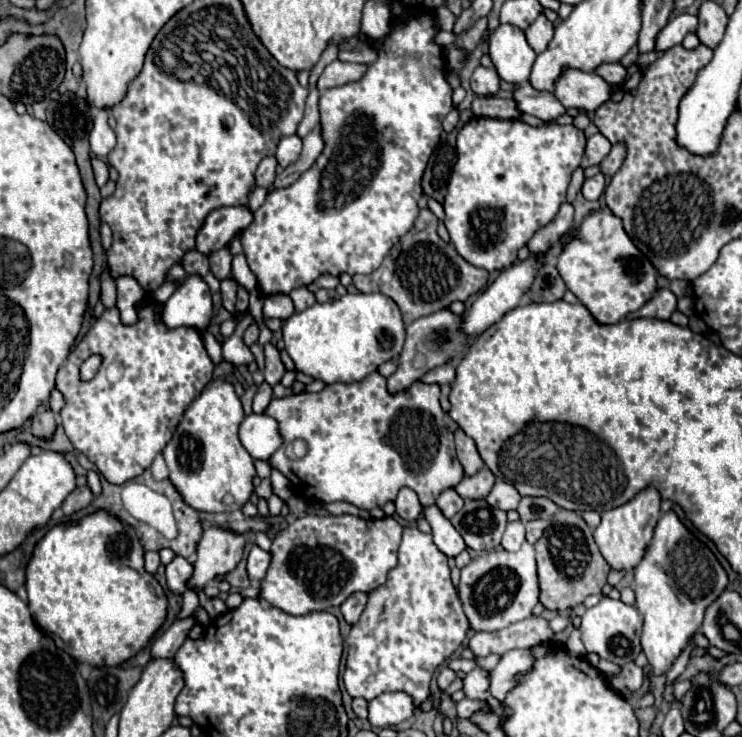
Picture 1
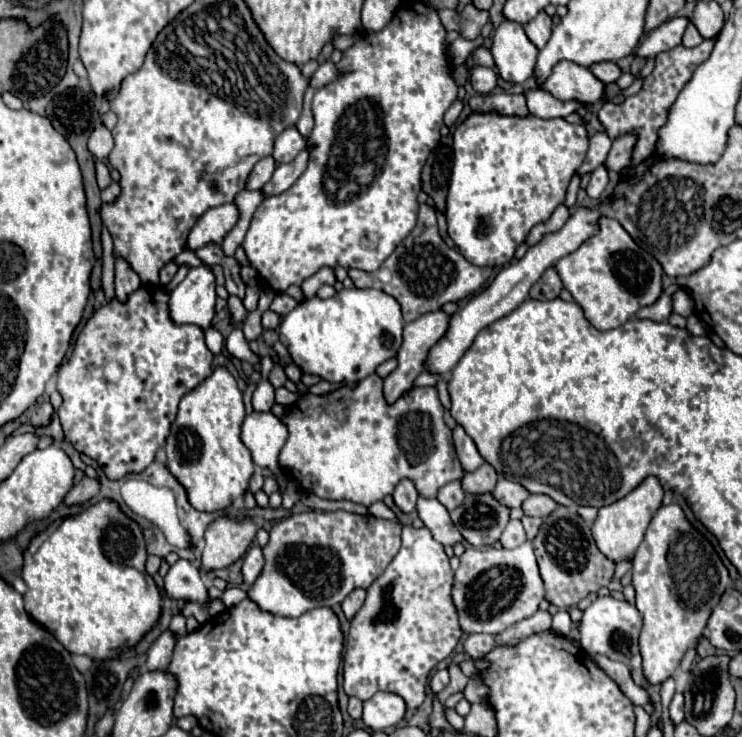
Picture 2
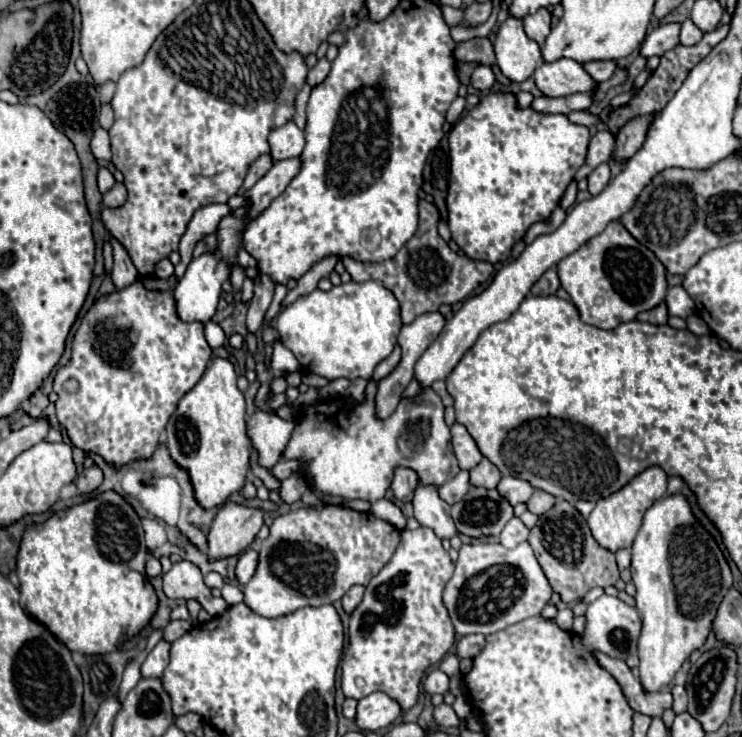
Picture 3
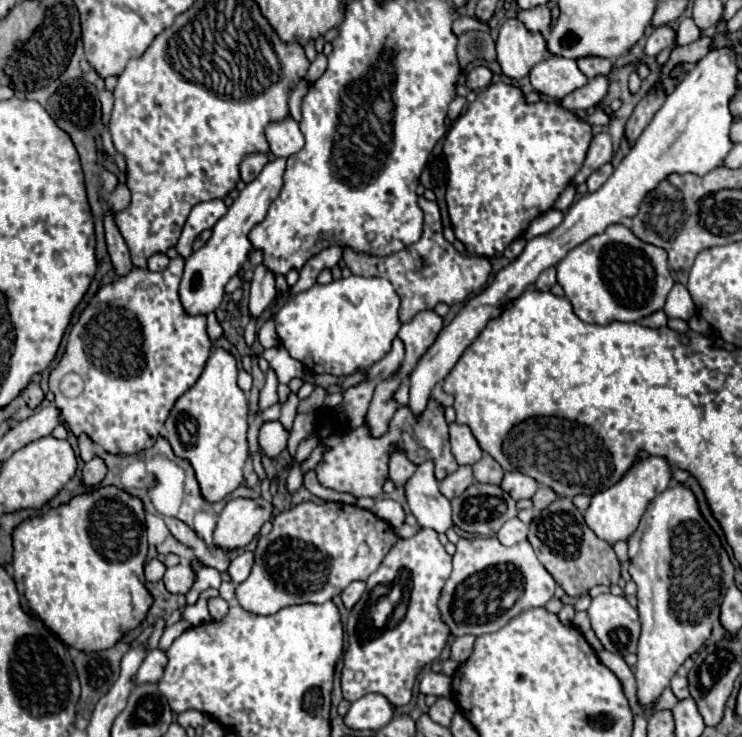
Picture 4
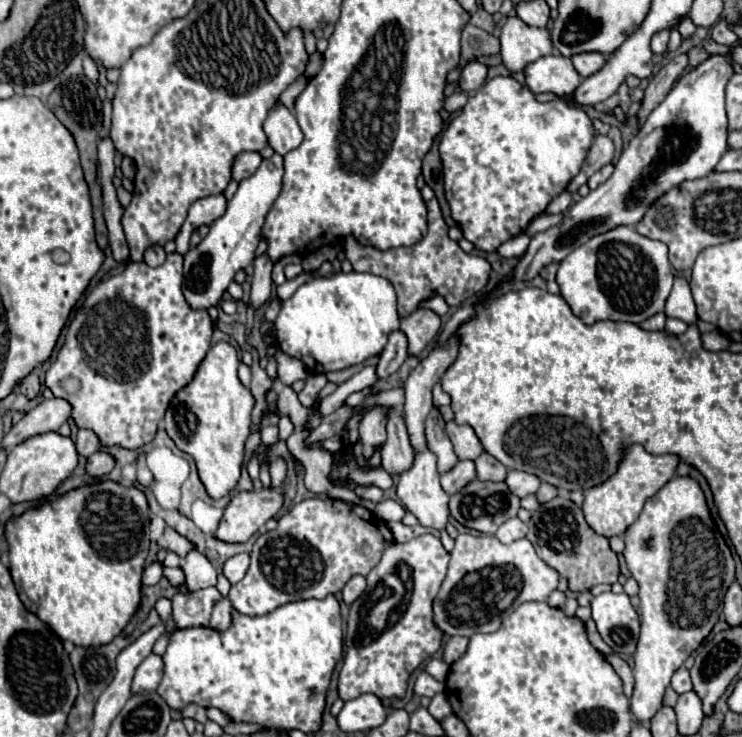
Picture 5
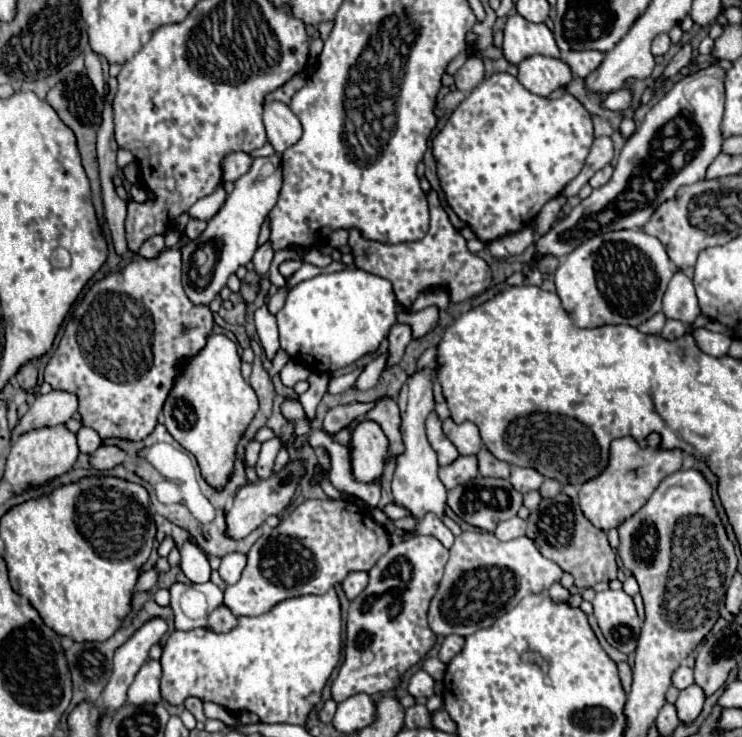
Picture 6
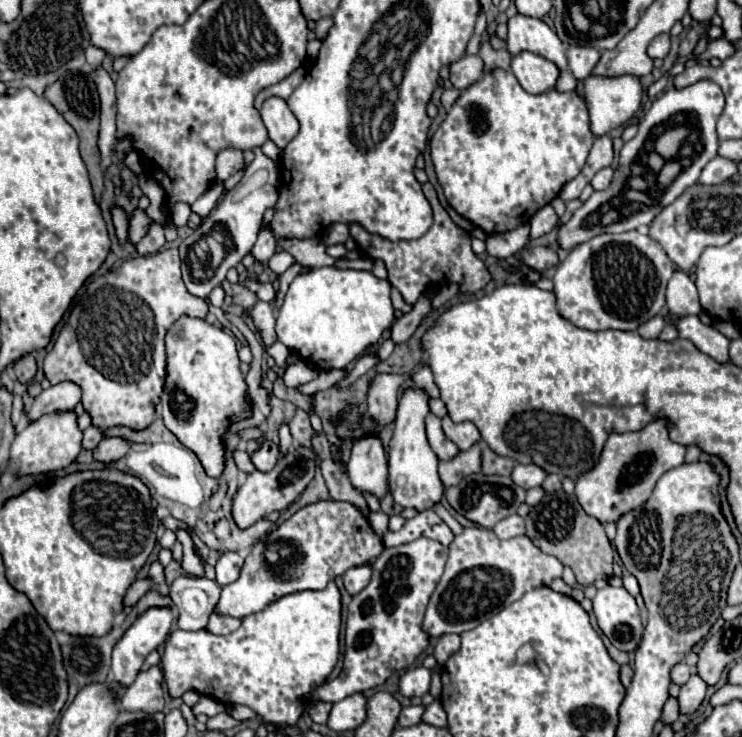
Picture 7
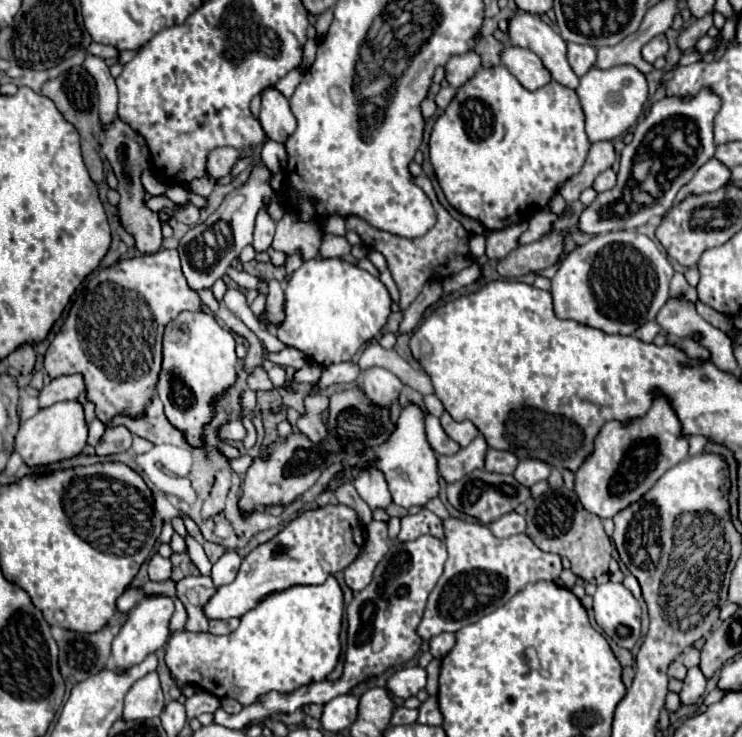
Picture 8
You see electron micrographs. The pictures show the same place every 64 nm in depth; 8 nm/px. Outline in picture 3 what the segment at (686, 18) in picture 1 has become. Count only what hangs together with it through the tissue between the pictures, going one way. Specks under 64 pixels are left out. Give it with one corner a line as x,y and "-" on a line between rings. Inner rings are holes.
658,24
642,42
640,54
650,58
650,56
662,56
664,52
672,50
678,46
678,34
680,34
680,24

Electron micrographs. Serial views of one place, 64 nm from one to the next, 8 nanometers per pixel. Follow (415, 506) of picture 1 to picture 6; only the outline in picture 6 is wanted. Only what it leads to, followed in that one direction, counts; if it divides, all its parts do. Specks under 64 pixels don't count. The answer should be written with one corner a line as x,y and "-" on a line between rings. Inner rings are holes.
380,396
374,404
374,408
366,414
366,418
370,418
372,422
376,422
382,432
388,436
390,440
390,456
396,456
396,452
400,452
400,448
404,448
404,444
400,444
400,412
398,412
398,404
390,398
390,396

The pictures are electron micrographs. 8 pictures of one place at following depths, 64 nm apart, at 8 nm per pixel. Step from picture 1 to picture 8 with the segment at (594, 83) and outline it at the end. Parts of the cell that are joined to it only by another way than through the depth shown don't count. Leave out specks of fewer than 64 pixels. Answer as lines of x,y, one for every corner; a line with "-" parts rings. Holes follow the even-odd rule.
510,44
510,46
502,48
500,60
520,80
520,84
524,84
524,88
528,88
528,90
542,88
544,84
548,84
552,80
548,76
548,72
544,72
540,58
532,50

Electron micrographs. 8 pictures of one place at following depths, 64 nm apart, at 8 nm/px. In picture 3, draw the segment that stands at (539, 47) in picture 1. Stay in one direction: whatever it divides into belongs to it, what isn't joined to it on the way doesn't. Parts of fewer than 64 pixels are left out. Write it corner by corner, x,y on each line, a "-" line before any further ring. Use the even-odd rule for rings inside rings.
540,8
538,12
534,14
528,14
524,16
524,30
526,34
536,40
538,44
542,44
550,32
550,12
546,8

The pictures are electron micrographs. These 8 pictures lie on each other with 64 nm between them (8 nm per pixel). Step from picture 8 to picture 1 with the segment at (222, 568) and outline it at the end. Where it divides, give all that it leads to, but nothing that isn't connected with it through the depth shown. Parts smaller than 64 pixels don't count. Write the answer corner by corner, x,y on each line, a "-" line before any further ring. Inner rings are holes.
252,546
250,554
248,554
246,570
248,570
248,578
250,578
250,582
262,580
262,578
264,578
264,572
268,570
268,552
260,550
258,546

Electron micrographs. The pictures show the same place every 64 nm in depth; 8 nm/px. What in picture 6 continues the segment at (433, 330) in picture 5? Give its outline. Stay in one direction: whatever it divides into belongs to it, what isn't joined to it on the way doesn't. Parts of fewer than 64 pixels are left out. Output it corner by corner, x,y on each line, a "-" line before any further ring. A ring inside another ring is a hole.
428,306
422,312
416,312
416,314
397,313
398,322
406,322
406,324
412,326
412,332
414,332
412,336
414,338
420,338
426,332
430,332
436,326
436,318
438,318
438,308
436,306

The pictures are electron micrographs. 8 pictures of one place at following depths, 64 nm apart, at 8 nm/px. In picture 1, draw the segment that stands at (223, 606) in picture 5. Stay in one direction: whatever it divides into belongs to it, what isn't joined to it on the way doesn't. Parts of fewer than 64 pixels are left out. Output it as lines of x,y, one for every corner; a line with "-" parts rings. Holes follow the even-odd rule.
176,556
168,566
166,566
166,584
170,588
170,592
174,594
184,594
186,590
190,590
188,582
192,578
192,572
194,572
194,566
182,558
182,556

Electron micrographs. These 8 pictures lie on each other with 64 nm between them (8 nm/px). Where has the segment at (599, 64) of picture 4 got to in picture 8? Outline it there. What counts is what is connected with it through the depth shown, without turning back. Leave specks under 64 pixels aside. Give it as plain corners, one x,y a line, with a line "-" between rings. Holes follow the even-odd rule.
568,42
568,62
576,76
584,76
584,72
588,72
588,68
592,68
592,64
596,62
596,48

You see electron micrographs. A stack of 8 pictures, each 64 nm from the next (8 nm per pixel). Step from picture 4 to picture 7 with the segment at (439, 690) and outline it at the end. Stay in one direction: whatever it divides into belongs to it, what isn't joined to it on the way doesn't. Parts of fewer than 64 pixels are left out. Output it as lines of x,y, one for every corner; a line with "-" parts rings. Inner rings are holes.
424,666
406,670
398,678
398,692
406,698
422,696
422,694
428,692
428,688
430,688
430,670
426,670

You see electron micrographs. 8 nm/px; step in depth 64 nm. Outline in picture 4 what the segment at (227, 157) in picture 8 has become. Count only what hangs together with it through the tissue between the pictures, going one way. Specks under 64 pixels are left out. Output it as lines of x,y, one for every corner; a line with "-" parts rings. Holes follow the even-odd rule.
248,154
242,164
240,164
240,178
244,182
254,180
260,174
260,168
264,168
264,164
268,162
266,154

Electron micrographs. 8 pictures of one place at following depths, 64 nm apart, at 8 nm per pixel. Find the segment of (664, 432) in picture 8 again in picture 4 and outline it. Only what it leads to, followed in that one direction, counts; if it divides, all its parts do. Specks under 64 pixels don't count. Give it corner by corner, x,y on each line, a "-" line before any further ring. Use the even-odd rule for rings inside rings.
640,450
632,468
614,486
596,492
592,496
590,506
584,512
586,524
598,538
606,540
608,544
626,540
636,530
636,524
640,522
640,516
644,514
644,508
650,504
650,500
656,494
664,492
664,488
668,488
670,482
672,482
672,472
668,460
662,456
650,456
644,450

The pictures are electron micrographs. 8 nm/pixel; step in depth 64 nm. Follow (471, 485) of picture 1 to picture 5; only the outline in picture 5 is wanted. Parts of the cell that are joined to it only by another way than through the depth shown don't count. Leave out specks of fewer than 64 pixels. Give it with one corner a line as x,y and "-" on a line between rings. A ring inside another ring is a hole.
482,452
478,458
476,458
476,472
478,472
478,478
480,480
496,480
496,482
502,482
506,480
506,466
500,464
494,456
490,456
488,452

